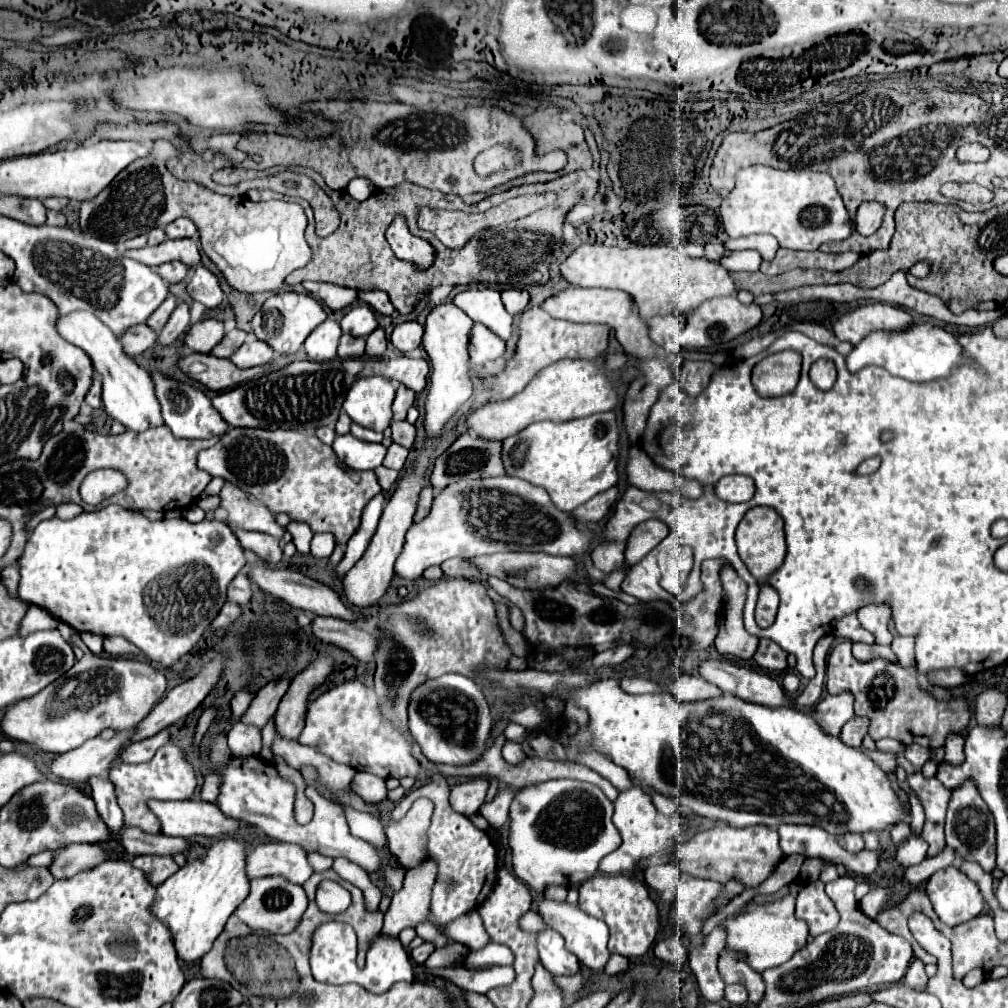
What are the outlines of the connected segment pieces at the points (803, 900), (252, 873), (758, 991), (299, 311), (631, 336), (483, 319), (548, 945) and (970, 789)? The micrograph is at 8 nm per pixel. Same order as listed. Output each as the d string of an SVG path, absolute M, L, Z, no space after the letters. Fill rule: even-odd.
M824 882L806 884L806 888L798 892L796 918L808 924L812 936L820 936L838 924L840 914L836 914L834 902L824 892Z
M266 842L254 846L246 856L248 878L284 876L292 884L304 884L312 874L308 854L298 844Z
M724 948L718 956L718 972L726 984L744 984L750 992L748 1000L752 1004L756 1004L764 996L762 976L748 966L744 952Z
M280 292L270 296L264 302L264 306L256 312L252 320L252 330L258 340L272 346L278 354L294 354L302 346L306 336L324 320L326 320L326 312L312 296L298 294L298 292Z
M570 286L570 288L562 290L560 294L542 302L542 308L554 318L562 318L562 320L570 320L570 322L606 324L616 330L616 340L622 344L622 348L628 354L632 354L636 358L652 358L654 356L654 342L648 336L648 322L644 318L640 318L630 294L624 294L620 290Z
M466 290L456 294L454 304L464 310L474 322L488 326L502 340L510 340L514 318L504 310L498 290Z
M542 930L536 934L536 948L540 954L542 966L560 976L560 974L576 974L580 970L578 958L566 948L566 942L560 934L554 934L554 930Z
M972 780L962 782L956 790L952 790L944 830L946 830L946 846L954 848L960 858L978 862L986 872L992 872L996 868L996 864L994 864L994 860L996 860L994 818L986 806L986 802L980 798L978 786Z

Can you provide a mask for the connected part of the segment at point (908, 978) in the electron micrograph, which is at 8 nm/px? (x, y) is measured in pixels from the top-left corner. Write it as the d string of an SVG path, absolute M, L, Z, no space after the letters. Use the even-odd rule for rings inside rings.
M914 958L910 962L910 966L908 966L906 976L904 976L904 984L910 986L910 988L914 988L914 990L924 990L926 980L928 980L928 976L924 972L924 964L918 958Z

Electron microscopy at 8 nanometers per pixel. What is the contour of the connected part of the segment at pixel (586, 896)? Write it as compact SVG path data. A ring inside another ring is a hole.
M596 874L578 886L580 908L600 920L610 928L608 950L622 954L626 958L642 956L656 940L660 928L660 914L654 900L650 900L646 886L630 874Z

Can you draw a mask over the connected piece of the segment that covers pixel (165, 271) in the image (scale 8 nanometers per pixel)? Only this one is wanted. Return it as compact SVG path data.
M166 262L158 268L158 274L166 280L166 282L182 282L186 278L186 274L190 272L188 266L184 266L184 262Z

